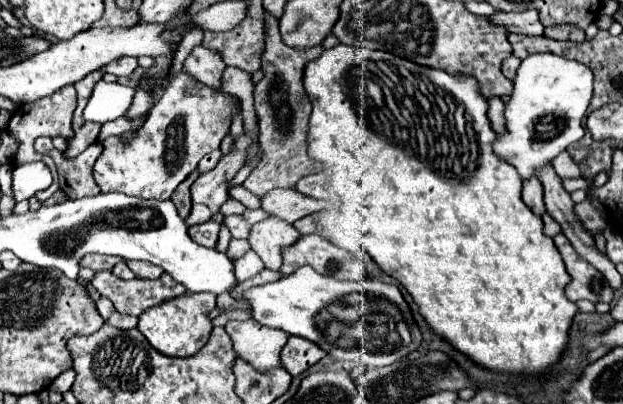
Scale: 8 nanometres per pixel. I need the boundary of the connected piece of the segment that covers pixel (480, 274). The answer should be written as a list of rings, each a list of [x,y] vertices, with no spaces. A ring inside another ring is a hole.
[[[338,44],[330,50],[324,50],[318,60],[306,66],[304,88],[312,102],[308,156],[322,162],[326,170],[332,170],[332,176],[328,177],[322,172],[326,192],[324,192],[324,198],[316,199],[329,199],[332,192],[338,194],[340,198],[340,206],[332,210],[334,224],[336,224],[332,232],[336,236],[332,236],[332,240],[340,242],[342,234],[352,236],[356,244],[364,248],[370,254],[370,258],[380,266],[380,270],[384,270],[388,276],[398,280],[408,290],[408,294],[418,304],[422,318],[428,322],[430,330],[436,336],[440,336],[444,342],[448,342],[452,348],[462,352],[474,364],[492,372],[524,374],[524,376],[536,376],[536,378],[550,374],[552,368],[562,360],[562,354],[568,348],[568,340],[570,340],[568,332],[572,326],[572,318],[578,312],[578,306],[570,302],[564,294],[564,288],[570,282],[570,274],[566,272],[566,266],[558,248],[542,232],[544,222],[522,202],[520,198],[522,178],[518,176],[516,168],[512,168],[504,160],[498,160],[498,156],[492,152],[492,142],[494,142],[496,132],[490,128],[490,122],[486,118],[486,98],[480,96],[476,80],[472,76],[450,76],[444,70],[424,68],[410,60],[398,58],[390,52]]]

